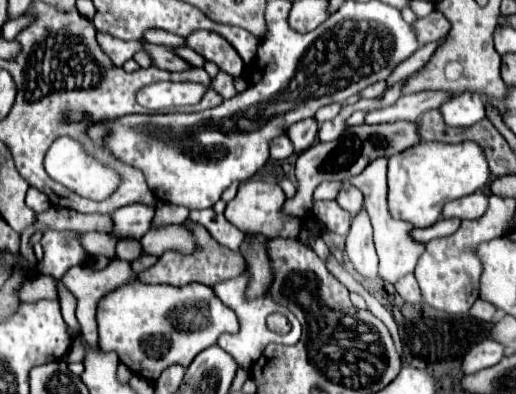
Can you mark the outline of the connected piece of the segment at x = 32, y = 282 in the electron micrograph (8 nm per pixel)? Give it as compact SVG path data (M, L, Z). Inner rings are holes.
M35 275L23 283L19 297L21 297L21 301L57 299L57 279L53 279L49 275Z

